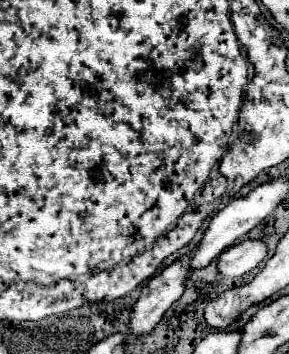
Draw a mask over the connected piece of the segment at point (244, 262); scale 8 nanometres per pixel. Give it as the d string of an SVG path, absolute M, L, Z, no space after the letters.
M242 240L218 258L218 270L226 278L240 278L254 270L268 256L268 246L264 240Z

